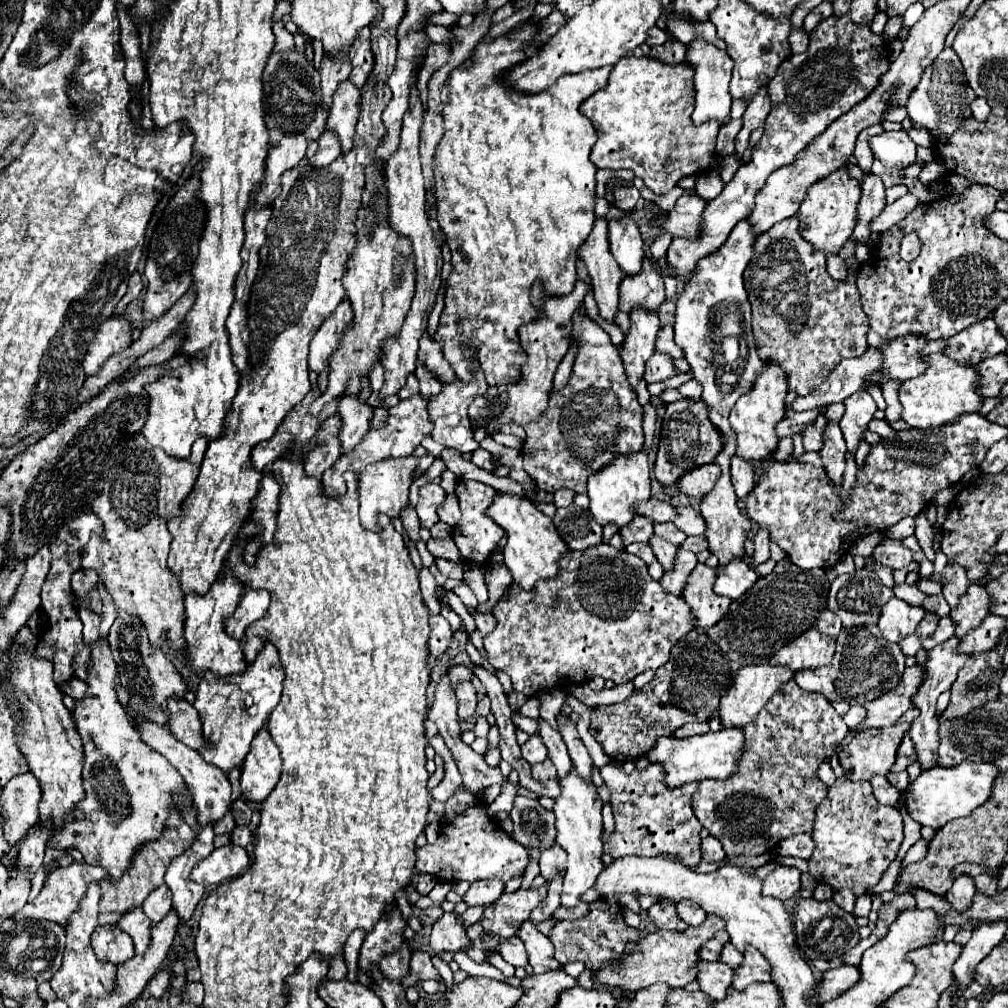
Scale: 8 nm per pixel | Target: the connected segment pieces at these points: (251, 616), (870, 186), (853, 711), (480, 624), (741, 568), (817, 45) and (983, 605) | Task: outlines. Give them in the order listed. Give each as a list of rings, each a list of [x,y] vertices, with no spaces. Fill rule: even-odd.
[[[260,589],[260,591],[246,591],[240,597],[234,615],[226,619],[226,633],[240,641],[244,637],[244,629],[252,621],[260,619],[266,613],[268,603],[270,603],[270,593],[268,591],[264,591],[264,589]]]
[[[866,175],[864,183],[862,183],[862,199],[858,205],[858,221],[854,227],[854,239],[862,239],[862,237],[870,237],[870,221],[872,217],[880,215],[884,205],[886,205],[886,193],[884,193],[884,183],[878,175]]]
[[[854,705],[854,707],[848,709],[848,713],[842,715],[842,719],[846,721],[846,725],[850,725],[850,727],[860,725],[860,721],[864,721],[864,717],[866,717],[866,709],[862,705]]]
[[[474,613],[472,617],[474,617],[476,627],[480,629],[482,635],[488,635],[488,633],[496,627],[496,619],[494,619],[494,615],[490,615],[490,613]]]
[[[734,559],[730,565],[718,565],[716,567],[716,581],[714,581],[714,593],[726,595],[730,599],[738,599],[754,581],[758,575],[744,559]]]
[[[844,13],[840,17],[832,15],[822,19],[818,27],[810,33],[810,45],[800,55],[790,55],[782,69],[774,75],[768,85],[772,111],[766,119],[766,129],[762,139],[756,143],[752,151],[752,161],[744,163],[734,179],[724,185],[722,193],[706,203],[702,213],[702,233],[696,239],[674,237],[668,247],[668,265],[676,275],[692,273],[696,263],[714,253],[730,235],[736,223],[744,221],[754,209],[754,197],[762,189],[764,181],[772,171],[782,165],[792,163],[810,141],[826,131],[830,123],[834,123],[840,115],[848,113],[854,105],[866,99],[872,91],[870,87],[870,57],[890,57],[886,41],[872,33],[868,25],[854,25],[850,15]]]
[[[972,583],[962,597],[962,601],[950,611],[950,619],[956,625],[956,637],[964,637],[968,631],[980,625],[980,621],[988,615],[990,599],[982,583]]]

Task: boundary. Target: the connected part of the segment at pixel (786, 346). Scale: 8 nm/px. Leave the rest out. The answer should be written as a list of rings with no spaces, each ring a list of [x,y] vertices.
[[[796,215],[768,229],[754,243],[754,257],[746,267],[744,285],[752,305],[752,333],[756,351],[762,361],[776,361],[786,371],[788,387],[802,397],[814,391],[830,375],[838,361],[846,357],[860,357],[868,349],[868,321],[862,311],[860,293],[854,279],[852,269],[846,281],[834,281],[828,275],[824,253],[818,253],[818,249],[814,249],[808,241],[802,241]]]

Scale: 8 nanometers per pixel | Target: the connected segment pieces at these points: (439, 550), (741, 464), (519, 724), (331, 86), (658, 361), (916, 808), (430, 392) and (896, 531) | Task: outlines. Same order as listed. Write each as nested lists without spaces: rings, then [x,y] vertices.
[[[430,539],[428,551],[434,557],[440,557],[440,559],[446,559],[452,563],[462,563],[462,555],[458,553],[458,547],[454,545],[452,539]]]
[[[734,455],[730,459],[730,473],[732,473],[732,485],[736,489],[738,499],[744,499],[750,489],[754,487],[754,465],[750,465],[750,461],[742,461],[742,457]]]
[[[514,713],[514,717],[512,717],[512,723],[514,723],[514,727],[516,727],[516,729],[520,729],[520,731],[526,731],[528,735],[534,735],[534,733],[536,733],[536,729],[538,729],[538,723],[536,723],[534,719],[522,717],[522,715],[518,715],[518,713]]]
[[[322,57],[320,63],[320,77],[322,77],[322,99],[326,109],[330,109],[332,105],[332,95],[336,91],[336,87],[346,81],[350,75],[350,57],[342,57],[342,61],[330,61],[330,57]]]
[[[654,353],[654,357],[650,357],[650,361],[646,361],[646,383],[656,383],[656,381],[664,381],[668,377],[674,377],[674,365],[672,365],[672,357],[670,355],[662,355],[662,353]]]
[[[964,761],[964,763],[960,763],[960,765],[956,765],[956,767],[948,767],[948,769],[942,769],[942,767],[926,769],[926,771],[920,773],[918,779],[914,779],[914,781],[908,783],[908,787],[906,787],[906,791],[902,793],[900,801],[904,801],[904,807],[906,807],[908,815],[910,815],[914,821],[918,821],[918,823],[924,825],[924,827],[932,827],[932,829],[936,831],[936,829],[940,829],[942,825],[946,825],[948,821],[958,819],[958,817],[966,817],[966,815],[970,815],[976,807],[980,807],[980,805],[990,797],[990,787],[992,787],[996,775],[998,775],[998,769],[996,769],[992,763],[968,763],[968,761]]]
[[[416,361],[416,373],[414,373],[416,377],[418,377],[418,383],[420,383],[420,393],[424,395],[424,397],[434,397],[434,395],[438,395],[440,391],[442,391],[442,383],[434,377],[434,373],[430,373],[420,361]]]
[[[906,517],[898,521],[894,527],[886,529],[886,537],[890,539],[904,539],[904,537],[910,537],[912,533],[914,533],[914,517]]]

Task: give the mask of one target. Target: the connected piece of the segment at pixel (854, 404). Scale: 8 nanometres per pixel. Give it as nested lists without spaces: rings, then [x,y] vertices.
[[[858,391],[846,397],[844,405],[846,405],[846,413],[840,419],[840,429],[844,433],[848,451],[854,453],[862,439],[862,433],[868,429],[872,413],[876,411],[876,403],[866,391]]]

